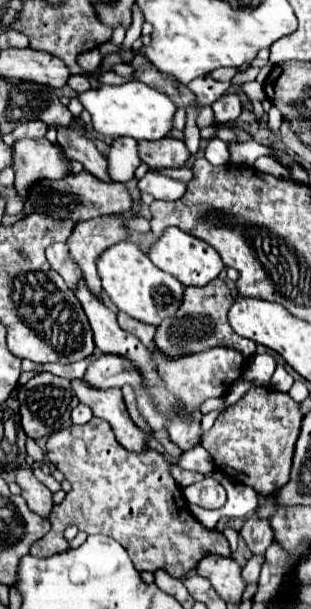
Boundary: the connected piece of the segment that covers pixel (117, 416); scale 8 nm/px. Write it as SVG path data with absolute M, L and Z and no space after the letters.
M81 379L71 381L71 387L79 399L79 403L91 407L93 415L99 419L105 419L117 441L131 453L141 453L149 449L149 437L131 421L123 393L121 389L109 389L109 391L93 391L91 387L85 387Z

